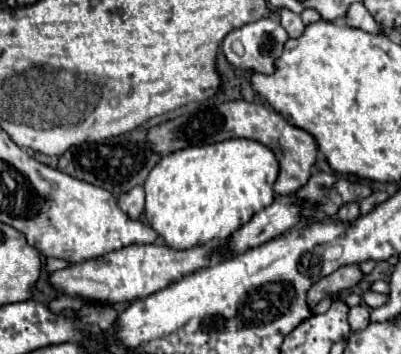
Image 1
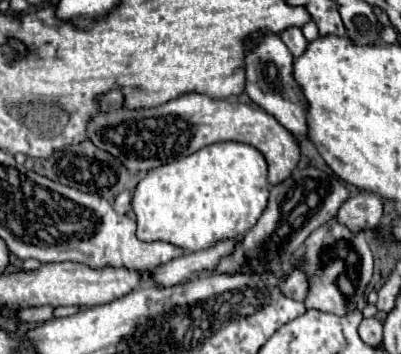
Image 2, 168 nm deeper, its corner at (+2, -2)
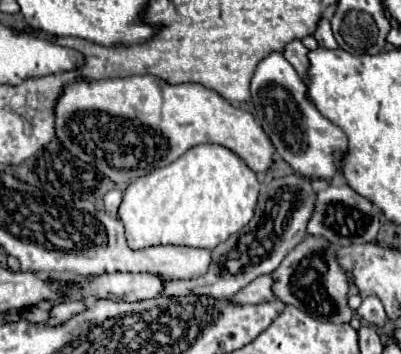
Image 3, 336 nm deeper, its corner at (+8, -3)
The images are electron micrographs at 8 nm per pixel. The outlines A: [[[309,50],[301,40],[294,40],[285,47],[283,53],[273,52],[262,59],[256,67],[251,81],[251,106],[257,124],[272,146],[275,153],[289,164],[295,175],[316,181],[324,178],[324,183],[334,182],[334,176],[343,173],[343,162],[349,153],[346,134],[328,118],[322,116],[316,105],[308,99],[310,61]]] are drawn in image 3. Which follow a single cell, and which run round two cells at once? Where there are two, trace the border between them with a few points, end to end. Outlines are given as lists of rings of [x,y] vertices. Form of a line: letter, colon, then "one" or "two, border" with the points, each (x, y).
A: two, border (283, 53), (283, 57), (306, 83)

